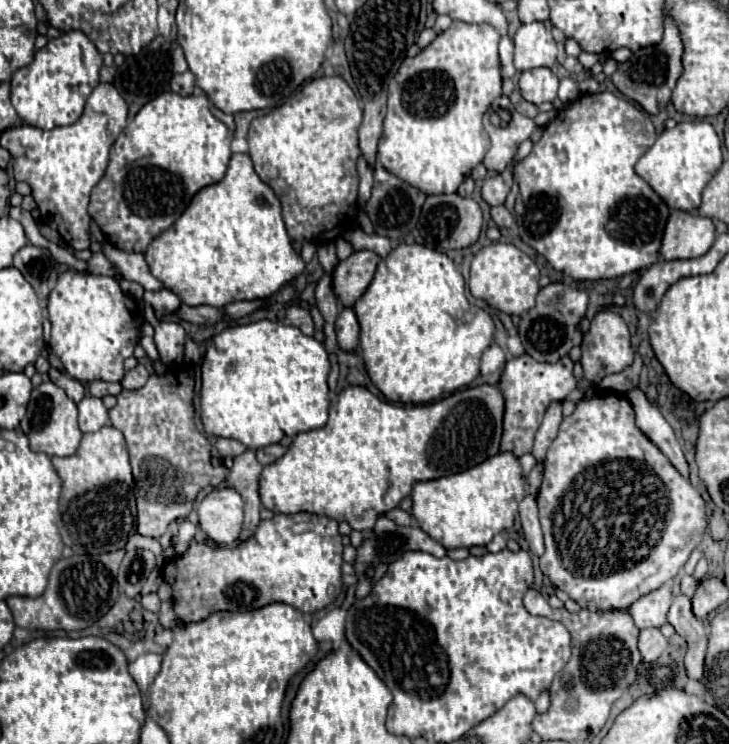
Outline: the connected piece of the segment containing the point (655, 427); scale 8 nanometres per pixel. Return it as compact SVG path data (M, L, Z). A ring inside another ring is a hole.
M631 389L627 393L627 399L631 401L631 405L635 409L635 425L637 425L637 429L661 449L661 453L671 461L671 465L683 477L689 477L687 461L685 461L685 457L681 453L681 447L679 447L679 443L677 443L677 439L673 435L673 429L663 419L659 407L655 407L641 389Z

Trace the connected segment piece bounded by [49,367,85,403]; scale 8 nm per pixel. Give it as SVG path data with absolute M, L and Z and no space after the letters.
M49 369L49 377L51 377L51 381L57 385L57 387L61 387L67 395L69 395L69 399L73 399L75 403L79 403L81 399L83 399L83 393L85 393L85 389L83 389L83 385L77 381L77 379L71 379L69 375L65 375L65 373L61 373L61 371L57 371L57 369Z

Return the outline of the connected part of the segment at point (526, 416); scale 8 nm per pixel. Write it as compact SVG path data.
M521 355L511 359L499 379L499 389L505 397L505 417L503 417L503 437L501 451L513 451L517 457L525 455L533 447L535 431L541 425L541 419L547 407L555 401L563 401L575 389L573 377L573 361L569 357L561 359L561 363L537 363L529 359L529 355Z

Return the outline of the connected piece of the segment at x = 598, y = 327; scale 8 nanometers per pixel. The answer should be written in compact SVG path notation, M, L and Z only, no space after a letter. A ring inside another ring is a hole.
M599 311L593 317L591 329L583 337L581 349L583 349L581 365L583 365L587 381L601 381L603 377L607 377L611 373L619 373L619 371L623 371L625 367L629 367L633 363L633 349L631 349L629 329L627 329L625 321L621 319L621 315L617 315L613 311Z

